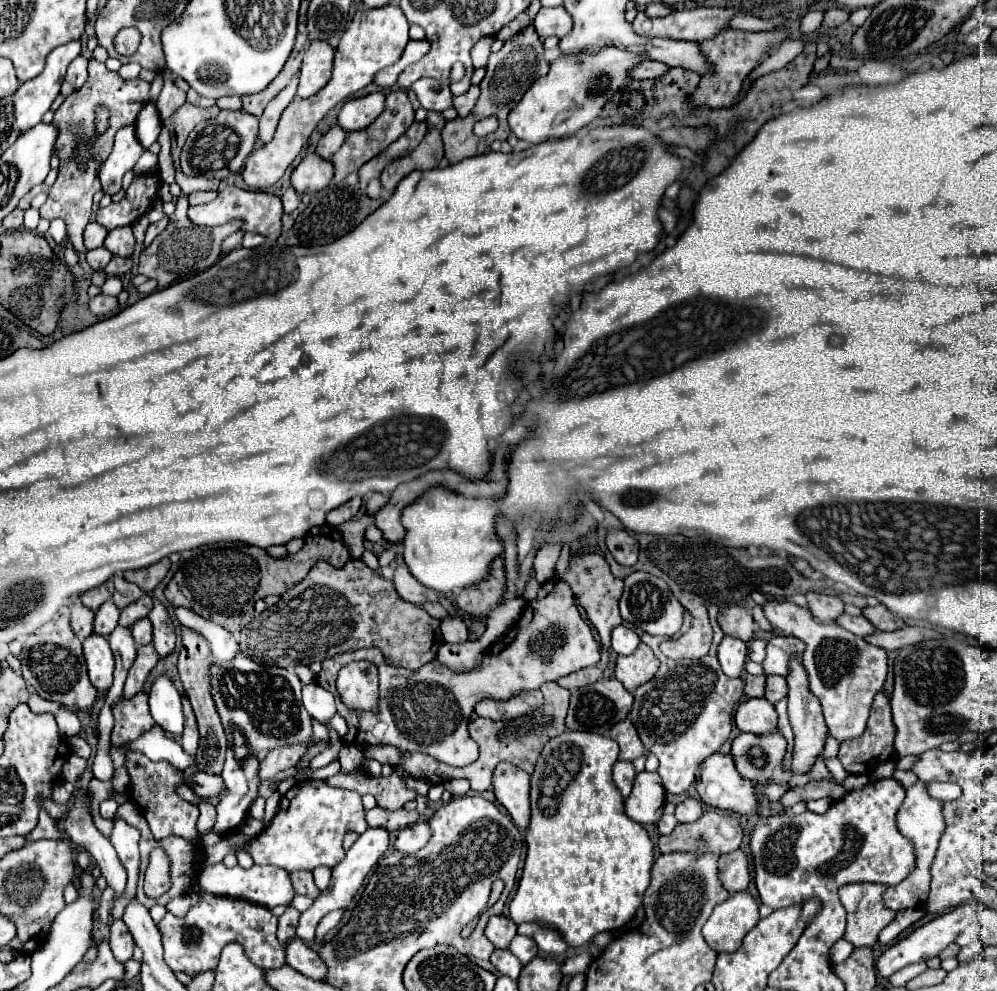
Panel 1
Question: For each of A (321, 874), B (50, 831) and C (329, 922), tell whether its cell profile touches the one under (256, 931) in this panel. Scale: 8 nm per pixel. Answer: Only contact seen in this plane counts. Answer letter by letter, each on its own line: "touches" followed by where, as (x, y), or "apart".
A: apart
B: apart
C: apart

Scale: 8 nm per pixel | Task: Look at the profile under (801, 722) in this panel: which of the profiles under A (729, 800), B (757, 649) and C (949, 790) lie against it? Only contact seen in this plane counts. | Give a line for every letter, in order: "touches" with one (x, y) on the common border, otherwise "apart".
A: apart
B: apart
C: apart

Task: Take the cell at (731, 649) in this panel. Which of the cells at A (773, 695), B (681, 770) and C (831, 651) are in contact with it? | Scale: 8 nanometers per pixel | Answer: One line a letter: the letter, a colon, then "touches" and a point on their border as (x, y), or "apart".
A: apart
B: touches (721, 666)
C: apart

